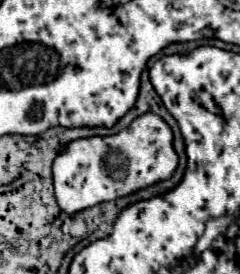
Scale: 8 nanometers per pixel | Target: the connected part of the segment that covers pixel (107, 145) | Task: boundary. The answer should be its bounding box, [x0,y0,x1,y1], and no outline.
[52,113,178,213]

